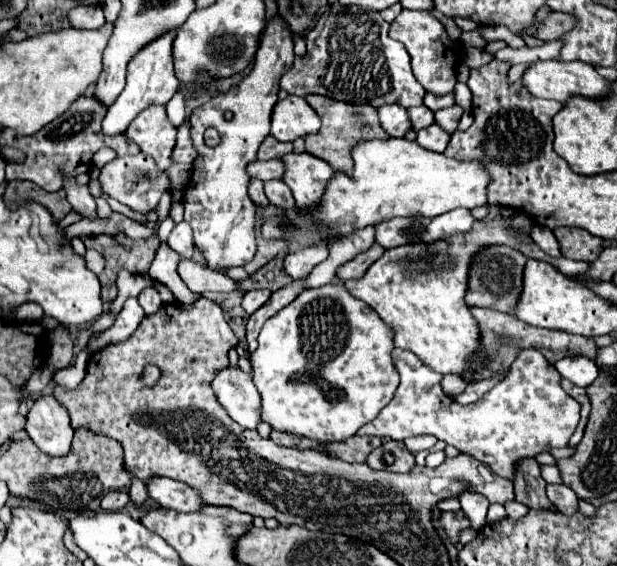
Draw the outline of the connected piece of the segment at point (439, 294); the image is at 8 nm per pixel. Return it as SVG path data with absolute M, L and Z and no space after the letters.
M500 218L488 224L476 222L474 232L468 232L468 236L458 236L450 242L442 240L434 244L406 244L390 248L366 270L360 280L346 280L346 290L358 300L366 302L370 308L374 308L384 320L384 324L392 328L394 346L414 352L418 358L424 360L424 364L430 364L430 368L436 368L436 372L440 374L460 376L464 368L478 368L484 364L484 360L472 356L478 348L478 324L470 316L470 310L464 302L468 262L482 246L494 242L508 244L530 258L550 262L566 276L586 274L590 270L588 262L550 258L536 244L520 246L518 240L508 234L510 228L512 224Z

